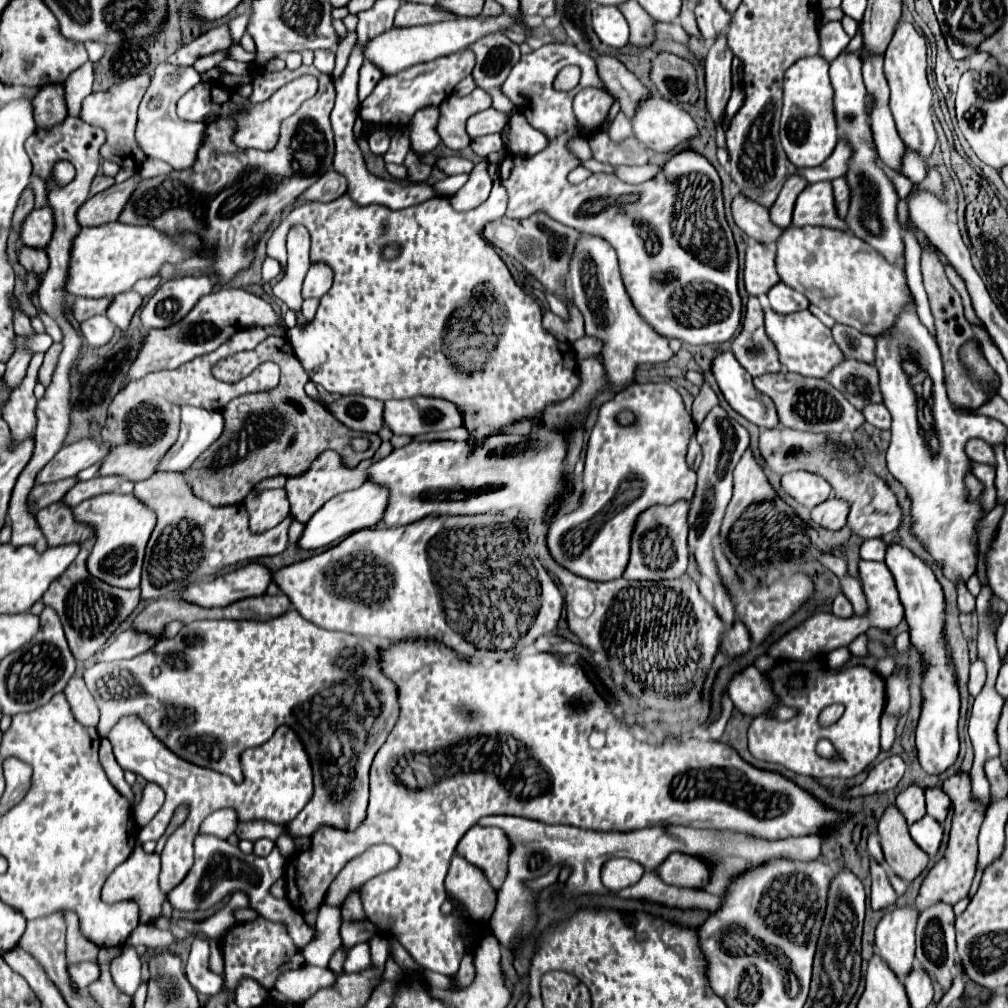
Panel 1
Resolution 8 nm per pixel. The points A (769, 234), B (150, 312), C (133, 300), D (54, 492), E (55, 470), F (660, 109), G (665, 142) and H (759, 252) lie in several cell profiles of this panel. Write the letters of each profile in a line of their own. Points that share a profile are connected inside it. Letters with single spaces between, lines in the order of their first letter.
A
B
C
D
E
F G
H

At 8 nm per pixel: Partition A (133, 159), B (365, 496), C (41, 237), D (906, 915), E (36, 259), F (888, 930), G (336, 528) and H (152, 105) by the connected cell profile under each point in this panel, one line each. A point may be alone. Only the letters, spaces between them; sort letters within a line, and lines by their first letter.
A
B G
C
D F
E
H

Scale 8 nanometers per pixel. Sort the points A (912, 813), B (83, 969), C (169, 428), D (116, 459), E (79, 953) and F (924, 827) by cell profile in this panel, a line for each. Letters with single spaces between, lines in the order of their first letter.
A
B
C D
E
F

